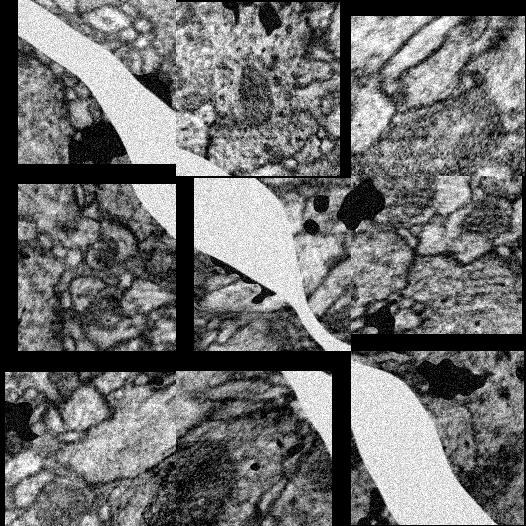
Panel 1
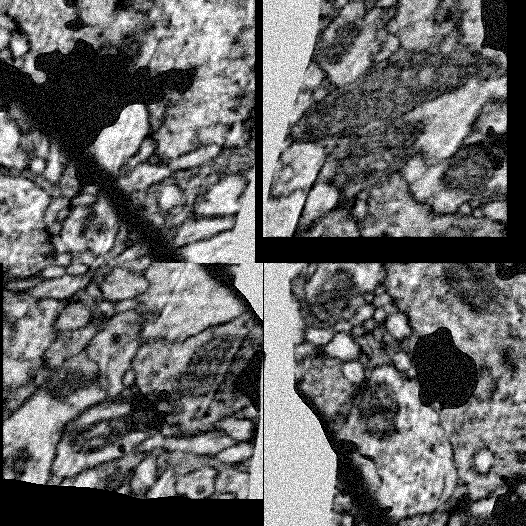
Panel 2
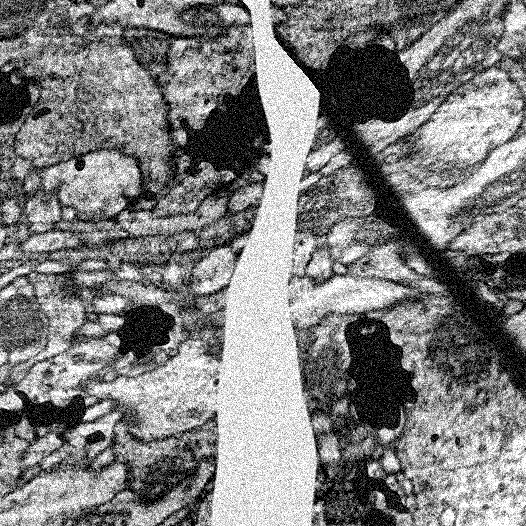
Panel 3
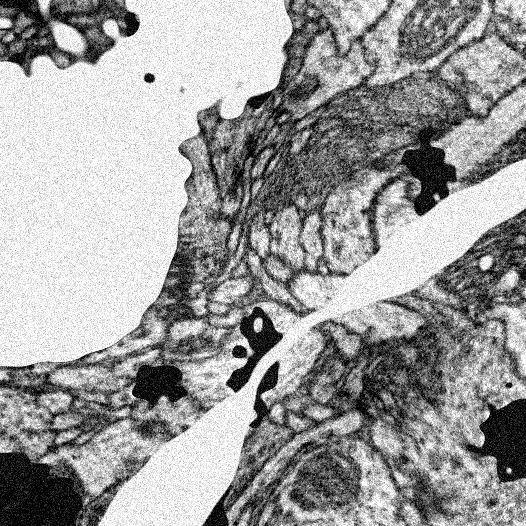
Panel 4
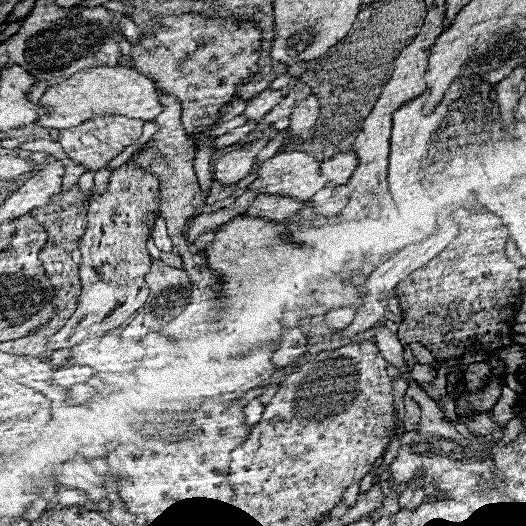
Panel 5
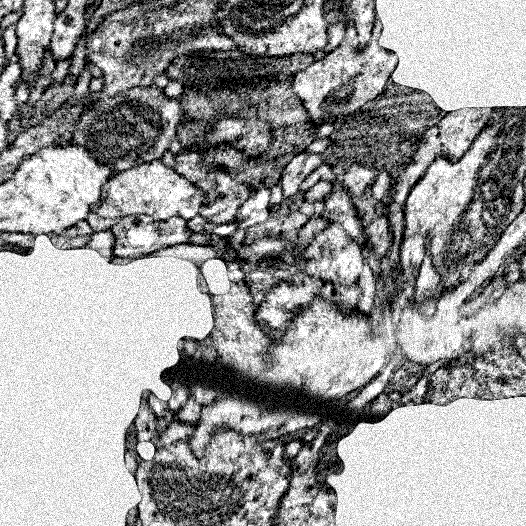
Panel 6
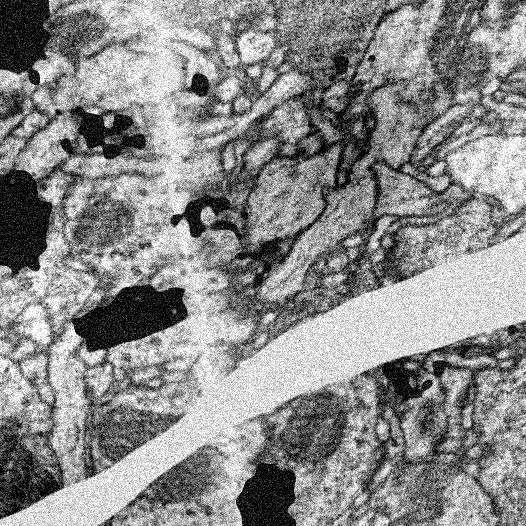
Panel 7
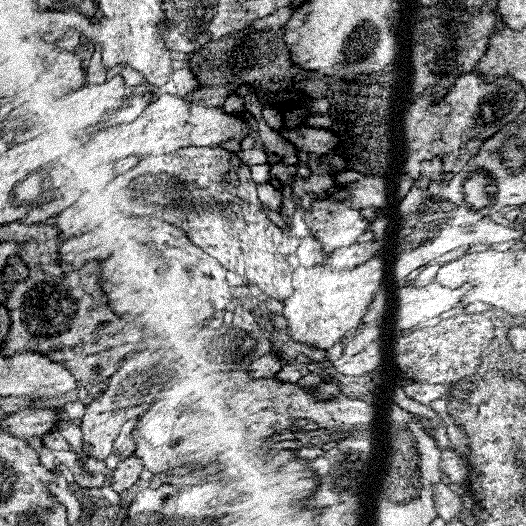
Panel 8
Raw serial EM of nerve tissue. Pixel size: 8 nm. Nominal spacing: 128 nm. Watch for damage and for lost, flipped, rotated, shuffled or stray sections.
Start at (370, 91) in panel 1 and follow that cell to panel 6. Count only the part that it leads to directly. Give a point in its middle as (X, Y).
(344, 82)

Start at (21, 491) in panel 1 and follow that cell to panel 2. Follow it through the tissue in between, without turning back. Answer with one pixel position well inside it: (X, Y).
(66, 345)

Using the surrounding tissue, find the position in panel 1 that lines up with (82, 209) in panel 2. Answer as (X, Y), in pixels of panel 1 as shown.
(87, 282)

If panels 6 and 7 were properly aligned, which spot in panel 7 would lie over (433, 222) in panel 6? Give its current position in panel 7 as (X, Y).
(386, 97)

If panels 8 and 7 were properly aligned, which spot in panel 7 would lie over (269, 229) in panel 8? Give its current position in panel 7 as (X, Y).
(240, 136)

